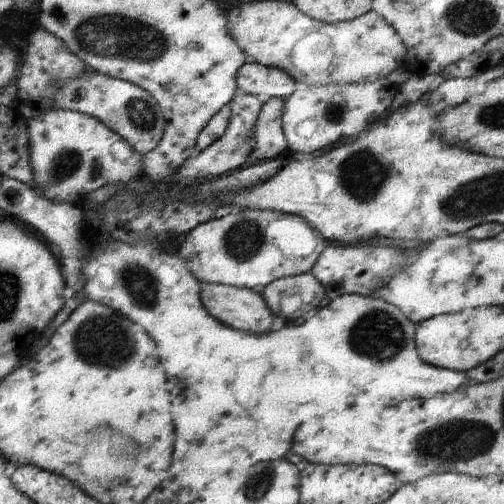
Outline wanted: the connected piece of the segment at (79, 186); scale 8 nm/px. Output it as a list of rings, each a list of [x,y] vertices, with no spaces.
[[[54,108],[43,113],[26,113],[26,126],[36,192],[50,202],[86,201],[88,194],[98,188],[107,184],[123,188],[132,178],[143,175],[143,156],[132,152],[128,160],[116,160],[112,156],[112,146],[122,137],[92,116]]]

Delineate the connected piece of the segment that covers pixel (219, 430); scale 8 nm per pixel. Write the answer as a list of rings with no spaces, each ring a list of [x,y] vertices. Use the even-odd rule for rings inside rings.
[[[144,240],[144,242],[138,242],[138,244],[124,244],[124,242],[113,241],[108,242],[102,250],[92,250],[88,256],[84,256],[84,277],[86,278],[86,284],[84,284],[84,294],[86,294],[89,301],[99,302],[104,306],[112,307],[116,312],[124,314],[126,318],[130,318],[132,322],[144,326],[144,330],[150,334],[152,340],[156,340],[156,348],[158,348],[158,362],[160,362],[159,370],[162,370],[166,382],[164,382],[164,390],[166,394],[172,396],[172,426],[176,430],[180,430],[180,434],[184,434],[184,438],[202,438],[204,440],[204,472],[202,474],[208,474],[208,472],[220,472],[220,474],[226,474],[226,472],[236,472],[240,470],[240,466],[254,466],[258,462],[272,462],[272,460],[278,460],[278,458],[284,458],[288,452],[290,452],[290,446],[292,446],[292,436],[294,432],[300,428],[300,424],[312,420],[310,416],[314,416],[312,412],[318,408],[318,406],[332,406],[332,410],[338,406],[344,404],[344,406],[358,406],[360,404],[368,404],[376,402],[377,400],[395,400],[396,402],[404,402],[405,400],[416,400],[416,398],[429,399],[436,398],[436,396],[442,396],[442,394],[452,394],[464,386],[470,386],[472,380],[468,380],[468,376],[464,372],[456,372],[456,370],[448,370],[440,367],[432,366],[427,362],[423,362],[418,352],[416,352],[415,346],[415,323],[408,320],[402,311],[397,306],[394,306],[384,299],[376,299],[372,297],[362,296],[359,294],[343,294],[335,299],[329,300],[329,303],[321,306],[321,309],[306,320],[303,324],[298,326],[283,326],[280,330],[270,332],[264,332],[264,334],[244,332],[238,330],[216,320],[208,311],[202,302],[199,301],[200,296],[200,284],[201,281],[196,280],[196,276],[186,268],[186,262],[182,258],[178,258],[176,253],[166,252],[162,246],[159,246],[158,241],[152,242],[152,240]],[[161,264],[168,264],[180,274],[180,280],[173,286],[168,287],[161,284],[157,279],[158,268]],[[242,386],[256,386],[258,392],[256,396],[246,396],[246,392],[242,390]],[[236,396],[246,396],[246,398],[258,398],[256,406],[250,406],[250,408],[244,408],[238,404]]]

